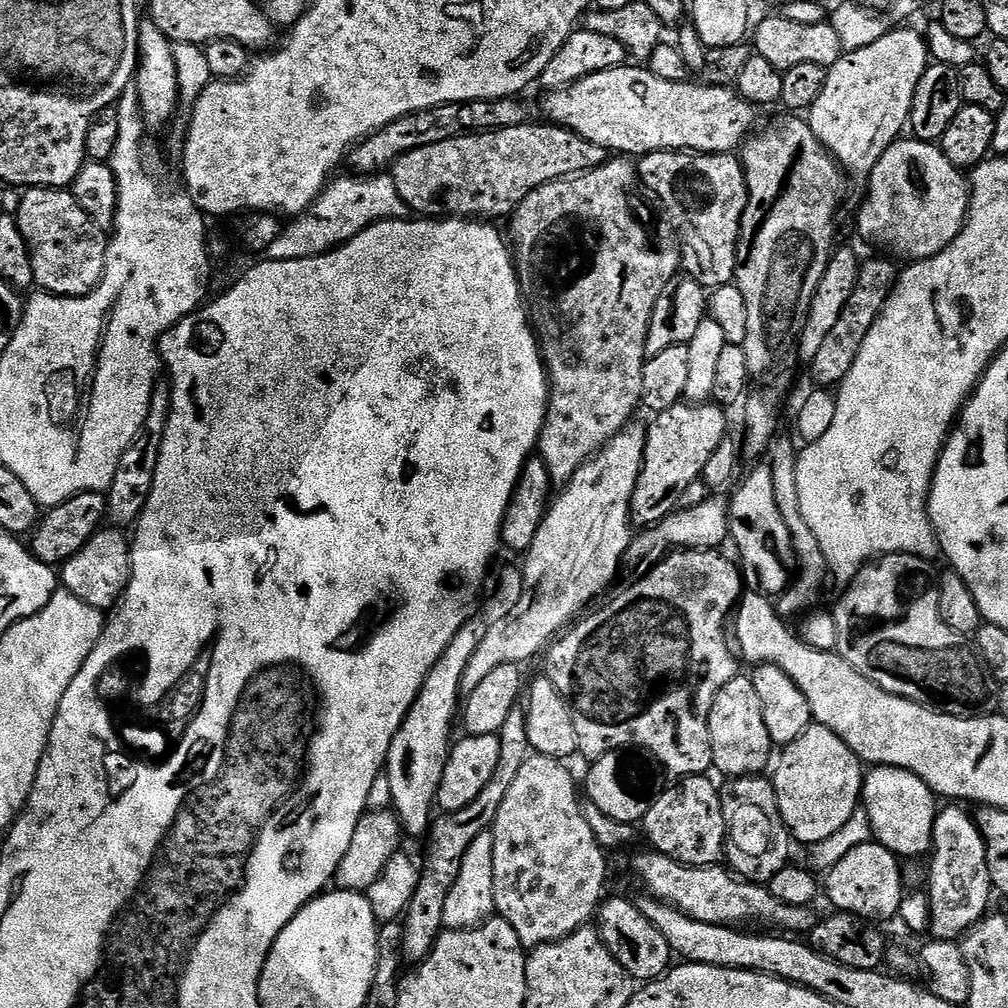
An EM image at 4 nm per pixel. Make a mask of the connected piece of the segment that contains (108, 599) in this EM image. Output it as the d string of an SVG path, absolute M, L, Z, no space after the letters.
M116 526L97 530L88 539L86 546L78 550L78 554L64 561L58 572L63 591L74 594L74 598L82 598L82 602L101 610L111 610L119 604L132 577L132 546L129 537L124 537L120 532L123 531Z

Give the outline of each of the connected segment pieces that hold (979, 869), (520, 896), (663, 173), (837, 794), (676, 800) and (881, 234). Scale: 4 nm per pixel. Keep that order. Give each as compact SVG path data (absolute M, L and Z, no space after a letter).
M952 802L949 808L941 807L936 813L936 821L933 824L932 849L928 864L928 895L929 924L931 935L938 940L959 941L980 920L989 915L988 903L994 897L990 870L986 862L986 846L980 833L980 827L976 825L973 813L967 812L967 807Z
M530 755L522 765L522 770L518 770L518 775L514 777L514 783L510 786L510 791L506 793L506 802L498 806L496 820L490 829L494 838L494 902L496 903L495 915L499 919L510 922L514 926L514 934L518 934L520 943L525 949L531 950L549 944L555 940L566 938L571 932L577 932L579 928L585 927L588 920L597 915L598 909L605 899L604 883L608 880L608 860L605 849L600 847L600 843L594 838L594 830L590 830L590 822L586 822L584 809L582 807L582 796L578 791L578 780L572 777L572 772L568 769L567 763L555 760L549 756Z
M686 151L648 152L639 157L640 182L649 193L661 192L668 196L676 184L676 204L680 207L678 243L683 271L694 278L706 290L715 290L736 279L736 251L740 237L742 214L748 205L748 187L744 177L744 165L732 154L693 154Z
M813 722L795 742L787 745L781 752L784 753L781 756L779 753L774 764L776 773L771 773L770 779L778 798L778 810L793 841L800 843L801 840L807 846L815 846L830 838L830 834L838 834L838 830L846 828L850 814L854 814L854 810L861 807L861 792L866 773L865 765L854 754L854 750L850 750L850 746L846 746L846 742L842 742L842 738L834 734L834 730Z
M711 775L685 776L673 788L665 790L653 799L650 810L644 815L642 832L648 835L653 849L664 856L674 858L686 866L710 866L720 864L726 856L728 842L728 817L724 815L720 788L711 780Z
M895 140L878 158L866 184L868 197L856 216L856 228L866 243L889 257L901 256L904 262L929 260L958 238L968 218L970 184L965 173L926 140Z

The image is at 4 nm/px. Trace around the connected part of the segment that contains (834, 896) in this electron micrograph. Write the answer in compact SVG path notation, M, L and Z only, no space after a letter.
M875 842L854 846L846 858L838 862L823 877L822 892L837 912L848 912L851 916L860 916L863 920L881 922L899 917L900 907L906 895L904 872L900 869L902 860L885 846Z

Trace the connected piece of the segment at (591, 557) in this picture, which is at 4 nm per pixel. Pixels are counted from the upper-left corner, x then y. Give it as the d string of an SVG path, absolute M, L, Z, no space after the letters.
M629 422L625 428L618 430L604 443L596 455L591 456L571 480L563 485L564 492L555 497L548 505L548 513L544 516L542 526L538 526L538 534L534 534L534 542L530 550L523 553L522 571L524 573L524 589L518 606L493 626L486 638L482 638L474 658L470 658L470 666L466 666L466 674L462 676L461 693L467 694L478 687L498 666L507 664L523 665L524 660L545 651L577 619L582 608L587 609L592 599L611 582L620 563L625 563L628 546L634 539L632 522L632 495L638 482L638 474L642 470L642 458L646 454L647 427L642 423Z

